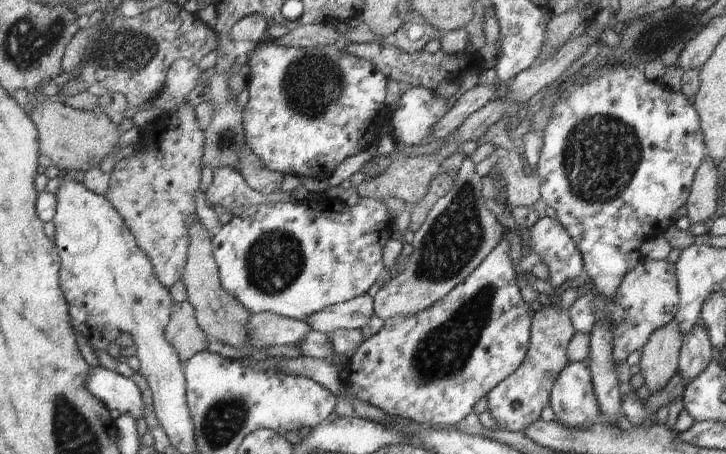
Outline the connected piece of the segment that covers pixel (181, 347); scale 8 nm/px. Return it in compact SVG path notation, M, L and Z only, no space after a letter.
M188 300L171 304L170 322L164 336L168 344L175 348L183 364L196 353L208 348L209 336L197 323L195 308Z

